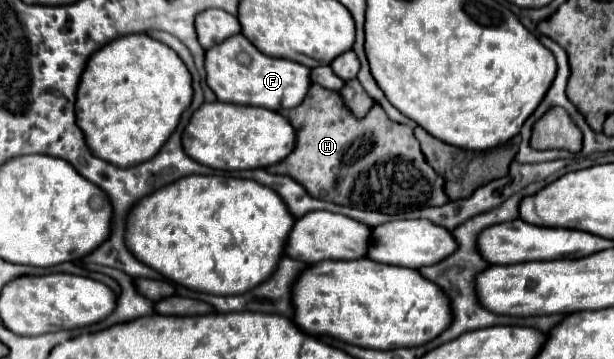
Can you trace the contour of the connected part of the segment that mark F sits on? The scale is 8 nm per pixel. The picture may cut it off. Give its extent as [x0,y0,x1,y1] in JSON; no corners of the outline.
[206,33,310,111]

